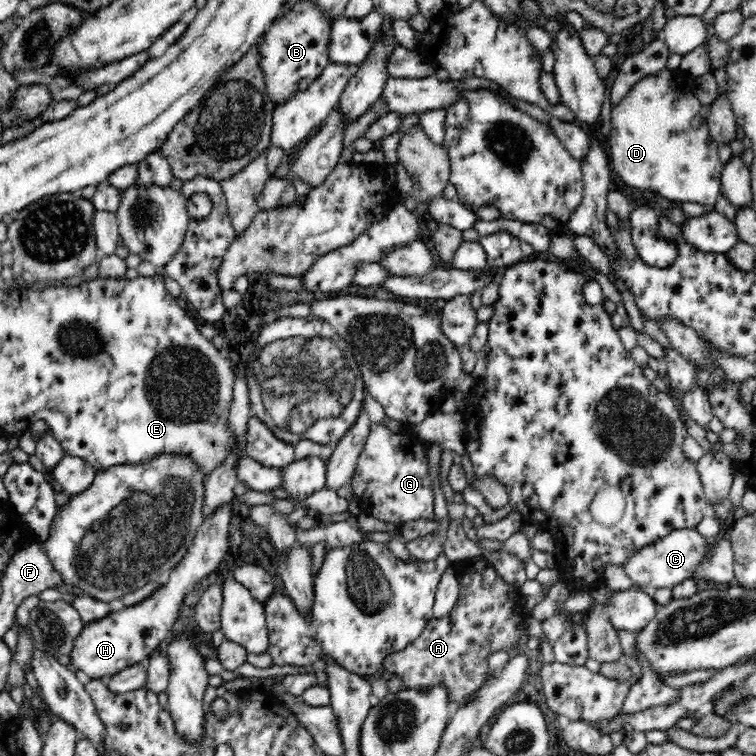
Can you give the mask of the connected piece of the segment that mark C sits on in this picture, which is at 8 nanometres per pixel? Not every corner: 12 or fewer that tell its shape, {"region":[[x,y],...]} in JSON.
{"region":[[674,530],[622,567],[640,588],[692,579],[710,541]]}

